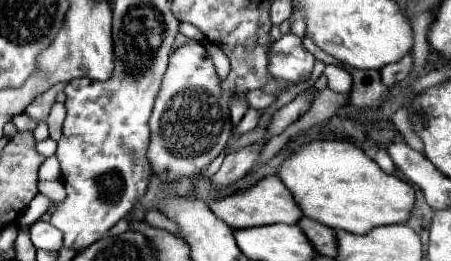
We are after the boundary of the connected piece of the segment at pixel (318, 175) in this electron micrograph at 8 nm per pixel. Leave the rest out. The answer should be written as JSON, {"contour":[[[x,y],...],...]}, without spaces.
{"contour":[[[311,141],[303,145],[281,165],[279,177],[301,205],[305,217],[357,235],[381,225],[405,223],[415,203],[415,189],[407,181],[385,173],[363,149],[345,141]]]}

